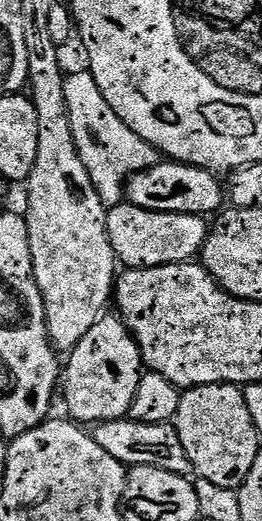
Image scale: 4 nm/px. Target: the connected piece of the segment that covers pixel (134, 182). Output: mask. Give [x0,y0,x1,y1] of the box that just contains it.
[126,160,226,215]

